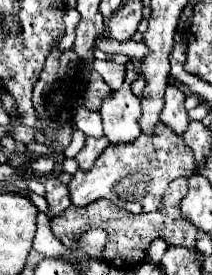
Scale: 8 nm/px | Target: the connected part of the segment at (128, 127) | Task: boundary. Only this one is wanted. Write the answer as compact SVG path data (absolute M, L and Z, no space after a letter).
M127 62L127 78L121 90L111 92L111 98L103 102L101 116L103 116L103 130L107 140L115 144L123 142L135 142L135 138L141 136L137 118L139 118L139 98L131 92L131 82L137 76L135 62Z

